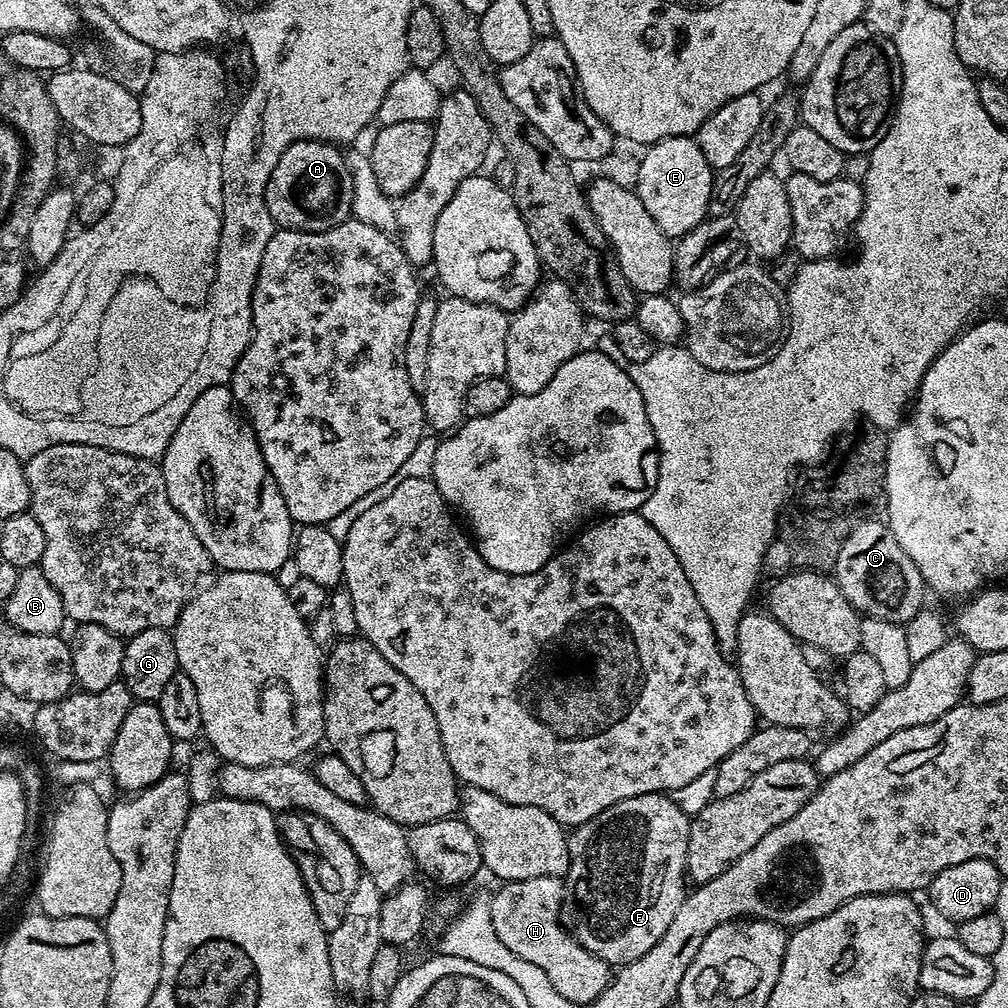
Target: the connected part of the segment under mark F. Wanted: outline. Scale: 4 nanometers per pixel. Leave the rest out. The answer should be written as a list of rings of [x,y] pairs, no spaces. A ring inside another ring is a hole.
[[[651,792],[650,794],[638,794],[634,798],[626,798],[598,814],[590,822],[581,824],[571,829],[568,836],[568,874],[566,877],[566,892],[574,903],[580,907],[580,925],[574,928],[576,941],[590,954],[602,958],[610,966],[623,966],[642,958],[646,950],[654,947],[654,942],[666,934],[674,914],[678,914],[678,906],[682,906],[686,895],[686,877],[688,874],[688,835],[690,834],[690,816],[684,813],[676,805],[671,795],[663,792]]]

